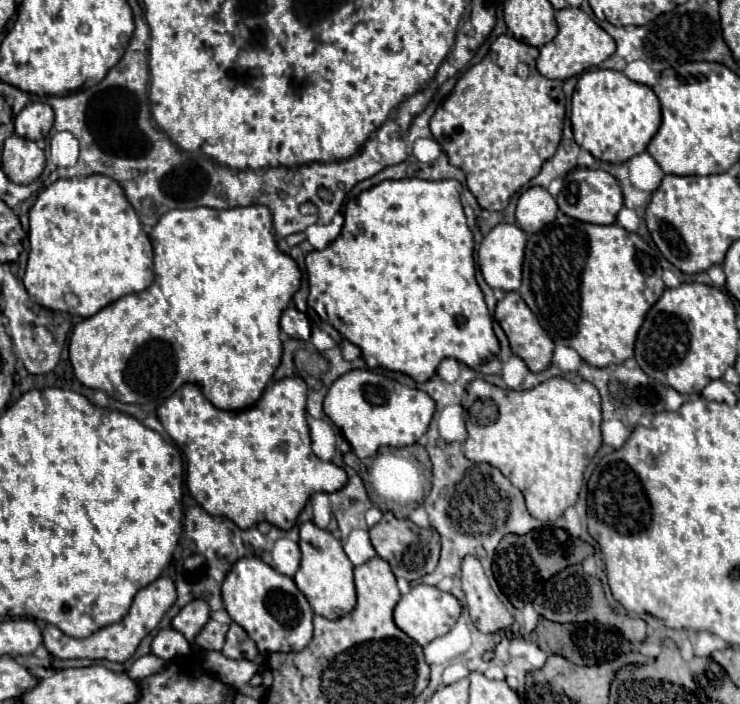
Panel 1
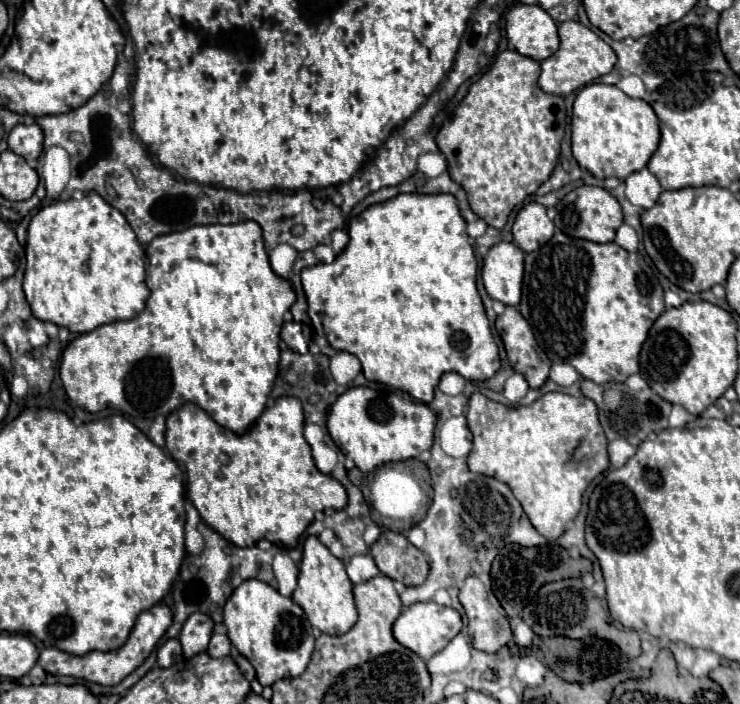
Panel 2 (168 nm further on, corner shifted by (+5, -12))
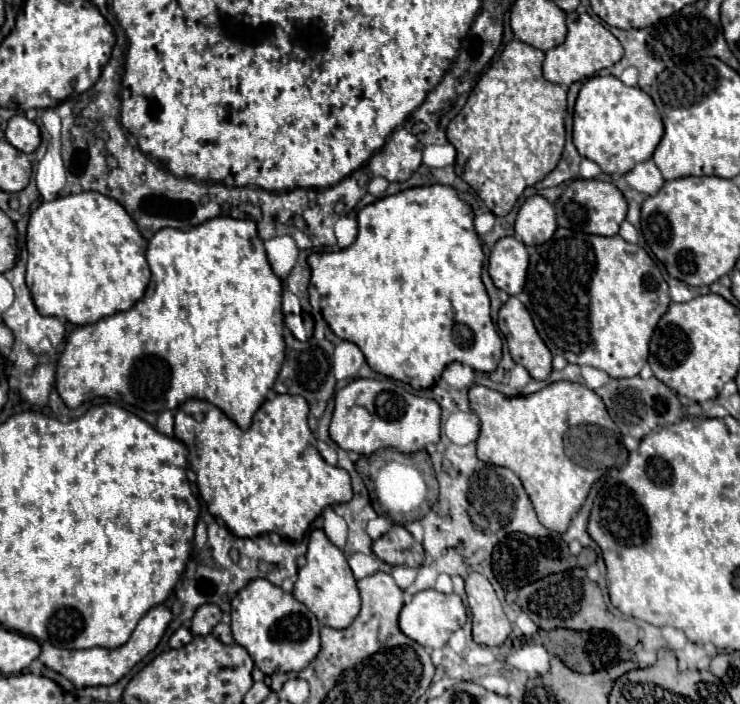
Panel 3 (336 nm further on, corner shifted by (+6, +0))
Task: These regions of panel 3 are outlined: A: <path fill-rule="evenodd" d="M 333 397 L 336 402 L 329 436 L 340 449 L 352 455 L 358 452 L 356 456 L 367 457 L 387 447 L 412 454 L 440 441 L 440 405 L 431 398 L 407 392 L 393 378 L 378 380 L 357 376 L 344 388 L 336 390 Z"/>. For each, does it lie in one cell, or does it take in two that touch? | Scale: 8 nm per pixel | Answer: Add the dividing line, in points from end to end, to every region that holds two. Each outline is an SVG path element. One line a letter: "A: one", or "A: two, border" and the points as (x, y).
A: one

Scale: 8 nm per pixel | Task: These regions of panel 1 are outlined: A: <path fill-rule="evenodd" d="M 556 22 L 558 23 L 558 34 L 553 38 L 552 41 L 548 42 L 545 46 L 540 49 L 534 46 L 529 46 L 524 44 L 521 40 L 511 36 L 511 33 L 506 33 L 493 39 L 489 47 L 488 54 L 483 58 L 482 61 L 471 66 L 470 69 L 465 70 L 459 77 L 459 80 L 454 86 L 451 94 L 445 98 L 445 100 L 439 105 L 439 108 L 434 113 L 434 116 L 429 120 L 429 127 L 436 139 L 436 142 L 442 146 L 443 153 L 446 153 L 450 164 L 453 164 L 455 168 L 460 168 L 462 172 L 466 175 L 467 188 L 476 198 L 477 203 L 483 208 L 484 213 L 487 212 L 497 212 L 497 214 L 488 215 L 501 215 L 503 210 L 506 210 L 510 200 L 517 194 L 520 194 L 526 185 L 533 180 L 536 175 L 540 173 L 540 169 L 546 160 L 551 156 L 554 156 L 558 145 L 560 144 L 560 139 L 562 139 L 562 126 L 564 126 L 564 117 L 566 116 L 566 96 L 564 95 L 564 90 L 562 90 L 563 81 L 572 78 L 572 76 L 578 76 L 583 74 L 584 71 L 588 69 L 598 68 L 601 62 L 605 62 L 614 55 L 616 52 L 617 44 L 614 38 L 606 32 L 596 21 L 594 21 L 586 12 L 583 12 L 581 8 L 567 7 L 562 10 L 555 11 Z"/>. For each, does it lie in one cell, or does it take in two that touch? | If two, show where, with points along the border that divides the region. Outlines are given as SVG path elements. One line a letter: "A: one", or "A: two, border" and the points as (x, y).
A: two, border (539, 49), (535, 62), (536, 68), (545, 77), (562, 81)

